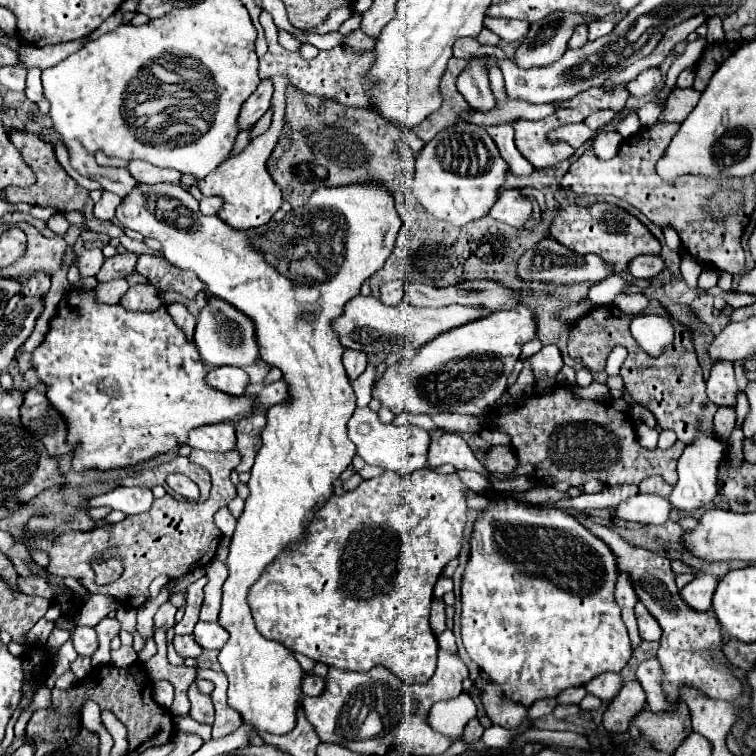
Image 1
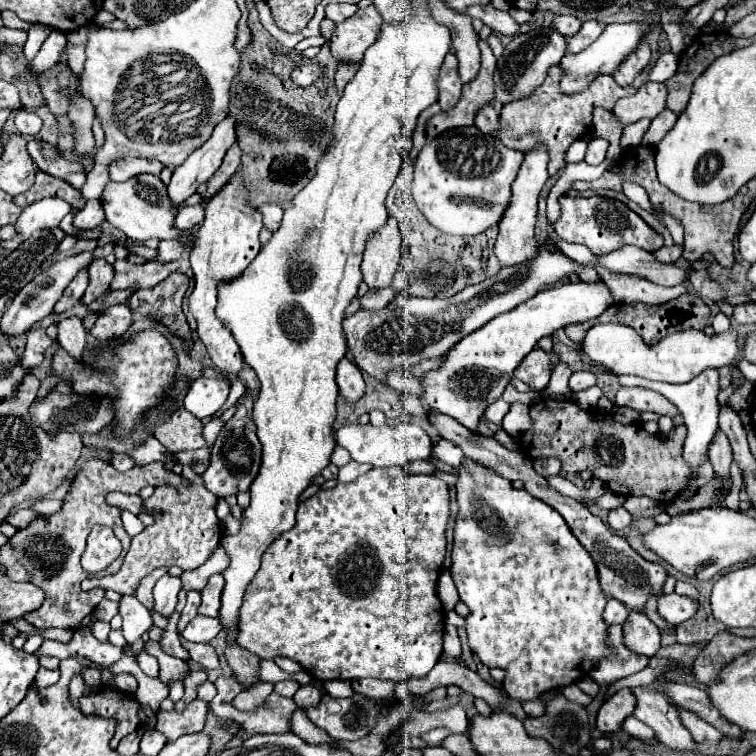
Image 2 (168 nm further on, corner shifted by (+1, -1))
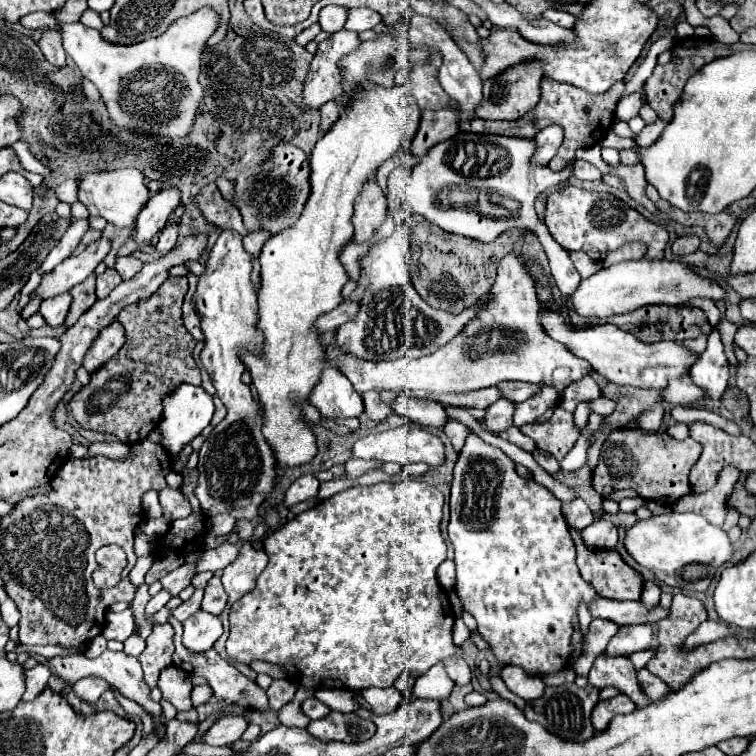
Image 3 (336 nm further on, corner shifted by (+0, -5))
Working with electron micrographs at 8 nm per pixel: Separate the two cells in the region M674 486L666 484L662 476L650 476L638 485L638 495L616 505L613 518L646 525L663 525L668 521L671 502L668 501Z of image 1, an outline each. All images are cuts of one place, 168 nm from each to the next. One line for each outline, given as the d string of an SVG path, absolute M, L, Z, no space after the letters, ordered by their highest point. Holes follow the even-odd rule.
M650 476L650 478L642 480L638 485L639 494L652 494L652 495L660 495L663 497L668 497L672 494L672 490L674 486L670 486L670 484L666 484L664 478L662 476Z
M639 494L616 505L613 518L646 525L663 525L668 521L671 502L668 497Z

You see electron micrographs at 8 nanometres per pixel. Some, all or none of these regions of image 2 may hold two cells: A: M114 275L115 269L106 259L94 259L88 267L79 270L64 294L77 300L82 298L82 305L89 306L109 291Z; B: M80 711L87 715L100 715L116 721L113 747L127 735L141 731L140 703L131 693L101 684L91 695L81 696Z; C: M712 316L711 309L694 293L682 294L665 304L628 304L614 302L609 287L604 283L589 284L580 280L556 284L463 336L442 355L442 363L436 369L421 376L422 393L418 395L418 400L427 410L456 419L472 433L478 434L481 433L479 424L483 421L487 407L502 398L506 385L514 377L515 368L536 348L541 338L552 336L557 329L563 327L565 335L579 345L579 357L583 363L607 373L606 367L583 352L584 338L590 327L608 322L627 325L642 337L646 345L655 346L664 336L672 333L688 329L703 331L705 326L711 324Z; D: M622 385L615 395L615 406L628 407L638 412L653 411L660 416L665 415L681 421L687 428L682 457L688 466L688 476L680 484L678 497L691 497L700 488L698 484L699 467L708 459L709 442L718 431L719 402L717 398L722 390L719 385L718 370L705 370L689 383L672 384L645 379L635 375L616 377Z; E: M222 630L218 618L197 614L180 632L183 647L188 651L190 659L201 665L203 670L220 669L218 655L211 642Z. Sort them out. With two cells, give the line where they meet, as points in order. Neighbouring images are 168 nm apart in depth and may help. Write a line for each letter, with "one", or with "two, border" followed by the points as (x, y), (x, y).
A: two, border (88, 266), (89, 282), (82, 297)
B: one
C: two, border (613, 301), (597, 317), (578, 323), (571, 323), (564, 328)
D: two, border (622, 386), (642, 386), (662, 394), (679, 411), (680, 418)
E: two, border (181, 638), (196, 642), (210, 644)

